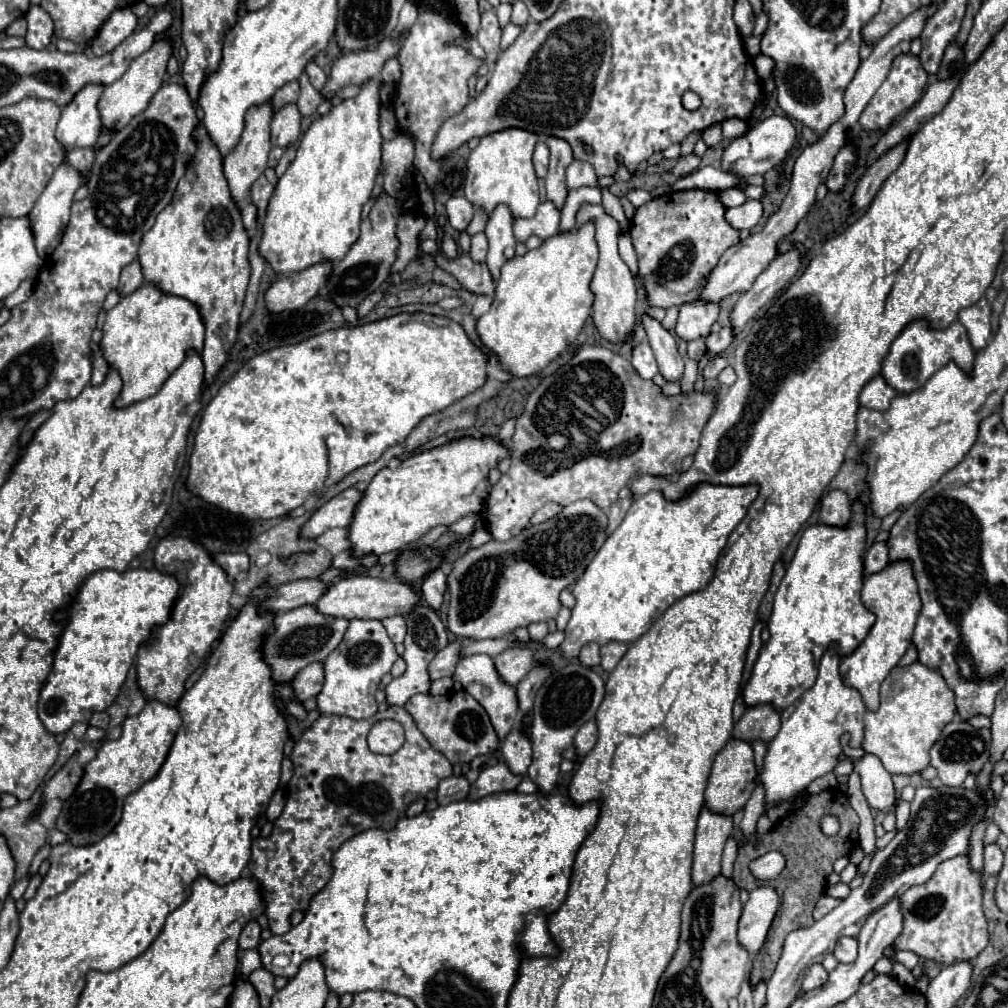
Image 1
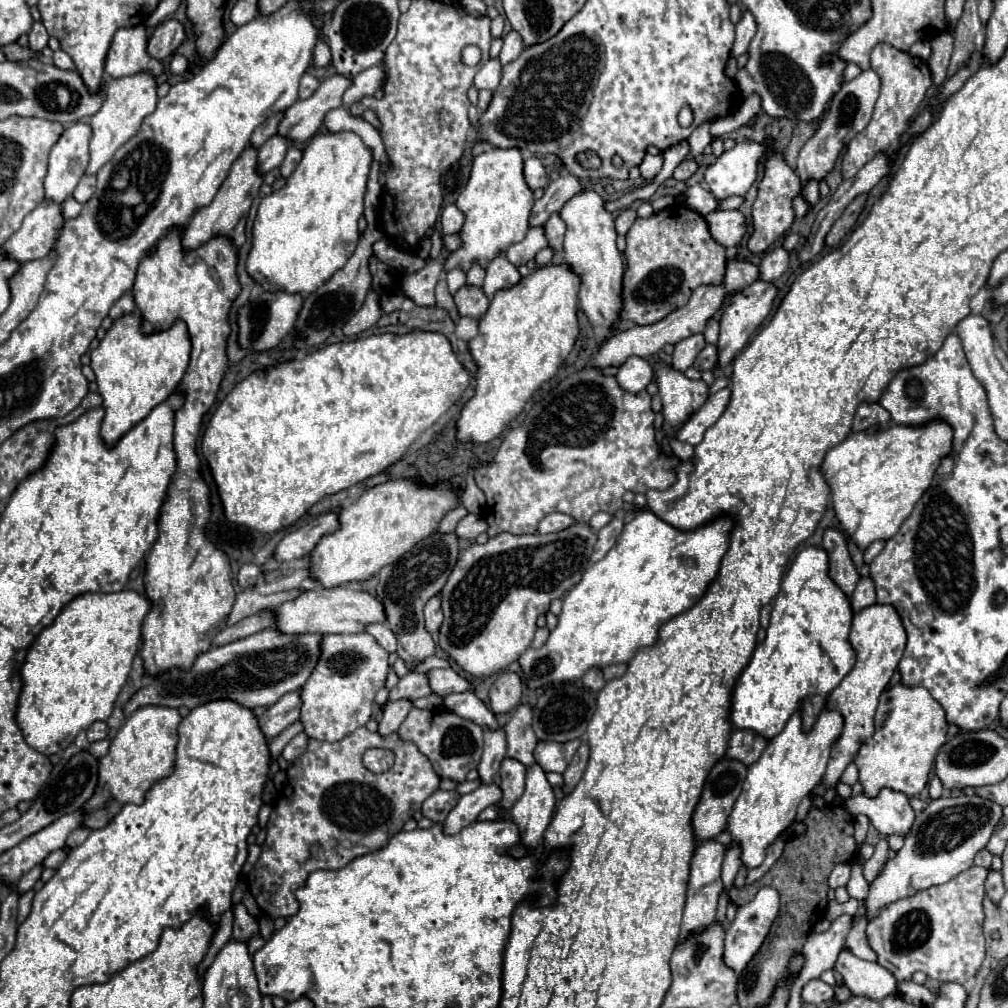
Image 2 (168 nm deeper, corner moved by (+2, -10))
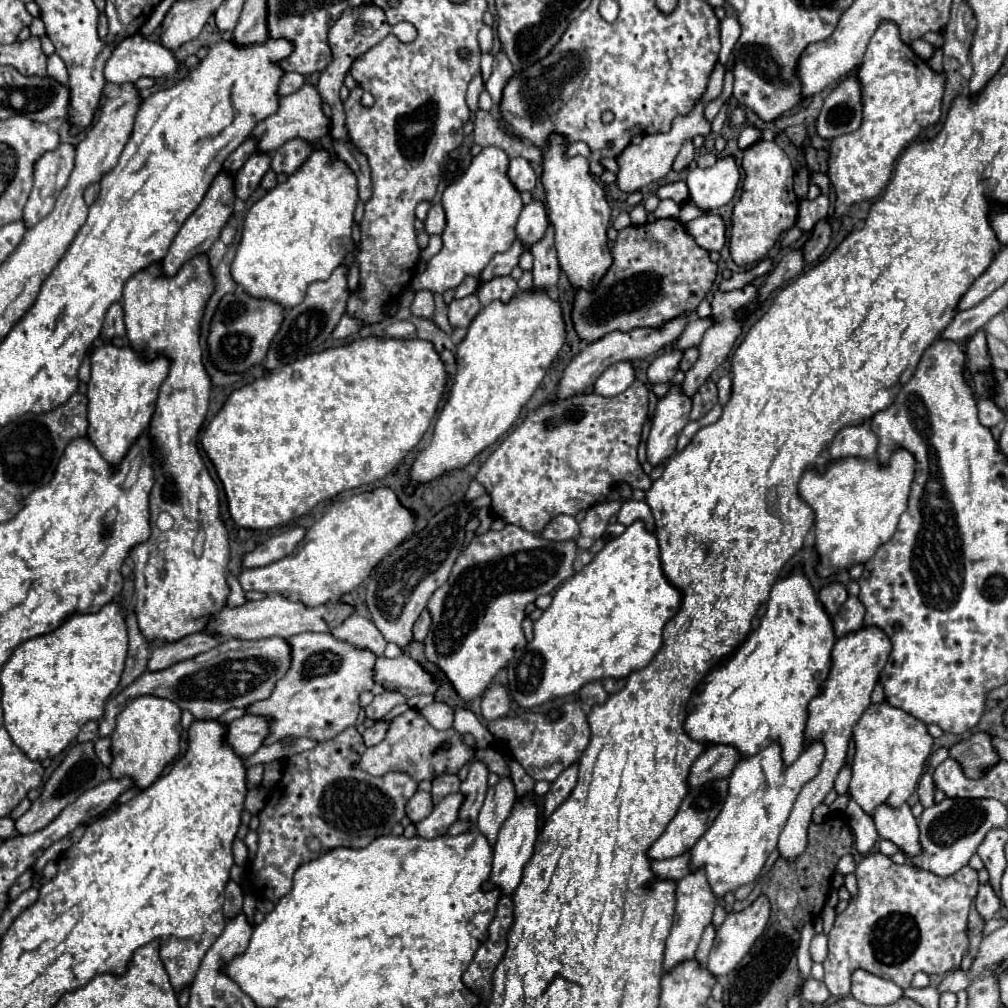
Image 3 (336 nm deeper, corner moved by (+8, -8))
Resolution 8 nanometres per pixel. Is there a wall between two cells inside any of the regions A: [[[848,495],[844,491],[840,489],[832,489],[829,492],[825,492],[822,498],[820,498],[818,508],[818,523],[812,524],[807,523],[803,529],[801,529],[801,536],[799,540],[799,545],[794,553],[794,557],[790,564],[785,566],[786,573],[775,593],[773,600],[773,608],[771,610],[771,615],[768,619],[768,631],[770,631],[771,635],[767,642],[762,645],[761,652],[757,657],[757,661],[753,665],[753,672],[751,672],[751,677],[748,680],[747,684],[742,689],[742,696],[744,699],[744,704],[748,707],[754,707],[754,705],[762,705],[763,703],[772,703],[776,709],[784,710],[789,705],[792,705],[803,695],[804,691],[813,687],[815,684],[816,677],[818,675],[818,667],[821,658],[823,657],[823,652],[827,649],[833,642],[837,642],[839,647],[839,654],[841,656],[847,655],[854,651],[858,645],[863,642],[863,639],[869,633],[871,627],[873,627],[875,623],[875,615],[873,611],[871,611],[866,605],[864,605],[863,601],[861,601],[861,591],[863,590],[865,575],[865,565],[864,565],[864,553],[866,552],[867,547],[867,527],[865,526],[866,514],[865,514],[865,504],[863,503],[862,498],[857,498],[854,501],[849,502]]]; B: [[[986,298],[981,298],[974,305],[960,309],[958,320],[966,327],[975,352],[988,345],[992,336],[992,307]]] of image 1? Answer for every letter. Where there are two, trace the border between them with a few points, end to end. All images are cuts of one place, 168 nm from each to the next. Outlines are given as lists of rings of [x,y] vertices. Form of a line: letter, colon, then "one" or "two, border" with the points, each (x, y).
A: two, border (850, 502), (850, 516), (848, 521), (842, 526), (818, 522)
B: one

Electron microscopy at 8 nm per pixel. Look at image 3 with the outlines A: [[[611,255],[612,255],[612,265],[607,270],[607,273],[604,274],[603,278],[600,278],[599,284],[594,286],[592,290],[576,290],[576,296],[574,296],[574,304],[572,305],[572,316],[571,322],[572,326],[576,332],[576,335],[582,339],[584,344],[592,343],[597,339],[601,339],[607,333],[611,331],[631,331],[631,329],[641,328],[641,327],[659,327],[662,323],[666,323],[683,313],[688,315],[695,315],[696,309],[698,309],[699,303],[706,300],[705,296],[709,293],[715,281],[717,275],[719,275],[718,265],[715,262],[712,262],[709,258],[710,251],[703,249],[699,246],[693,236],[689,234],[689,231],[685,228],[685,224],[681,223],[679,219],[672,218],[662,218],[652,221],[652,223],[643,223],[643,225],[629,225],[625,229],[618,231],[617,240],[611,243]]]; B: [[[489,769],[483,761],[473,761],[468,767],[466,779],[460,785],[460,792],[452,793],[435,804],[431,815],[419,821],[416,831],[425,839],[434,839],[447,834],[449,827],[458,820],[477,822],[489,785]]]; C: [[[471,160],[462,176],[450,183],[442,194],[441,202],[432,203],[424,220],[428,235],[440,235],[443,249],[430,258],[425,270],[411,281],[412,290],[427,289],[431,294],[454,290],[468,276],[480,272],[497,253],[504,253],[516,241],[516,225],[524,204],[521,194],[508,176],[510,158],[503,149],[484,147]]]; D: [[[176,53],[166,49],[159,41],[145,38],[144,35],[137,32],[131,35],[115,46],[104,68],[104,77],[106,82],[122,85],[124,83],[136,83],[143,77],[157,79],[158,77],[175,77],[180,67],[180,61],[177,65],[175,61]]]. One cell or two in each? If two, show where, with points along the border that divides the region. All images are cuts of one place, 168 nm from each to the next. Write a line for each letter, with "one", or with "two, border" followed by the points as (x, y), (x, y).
A: one
B: two, border (459, 792), (463, 795), (463, 801), (458, 809), (459, 819)
C: two, border (441, 201), (446, 224), (440, 235)
D: one

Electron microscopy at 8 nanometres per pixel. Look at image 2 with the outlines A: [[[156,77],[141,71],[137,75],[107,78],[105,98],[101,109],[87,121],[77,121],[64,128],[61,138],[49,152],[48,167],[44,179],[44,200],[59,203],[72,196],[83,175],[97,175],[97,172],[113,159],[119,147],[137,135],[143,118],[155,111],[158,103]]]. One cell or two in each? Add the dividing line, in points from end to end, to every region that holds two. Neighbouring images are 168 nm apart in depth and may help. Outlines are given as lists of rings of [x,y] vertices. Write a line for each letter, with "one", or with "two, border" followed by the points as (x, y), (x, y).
A: two, border (87, 121), (91, 136), (88, 143), (88, 163), (84, 170), (86, 173)

